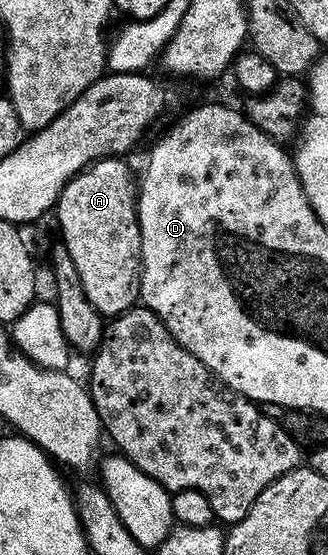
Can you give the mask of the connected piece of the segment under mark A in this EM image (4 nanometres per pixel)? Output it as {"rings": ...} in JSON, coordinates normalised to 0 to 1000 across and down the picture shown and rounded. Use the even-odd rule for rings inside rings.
{"rings":[[[369,281],[299,285],[198,333],[174,357],[168,387],[186,413],[183,434],[229,472],[253,512],[259,537],[311,569],[354,569],[421,550],[430,526],[430,420],[418,402],[412,314]]]}

